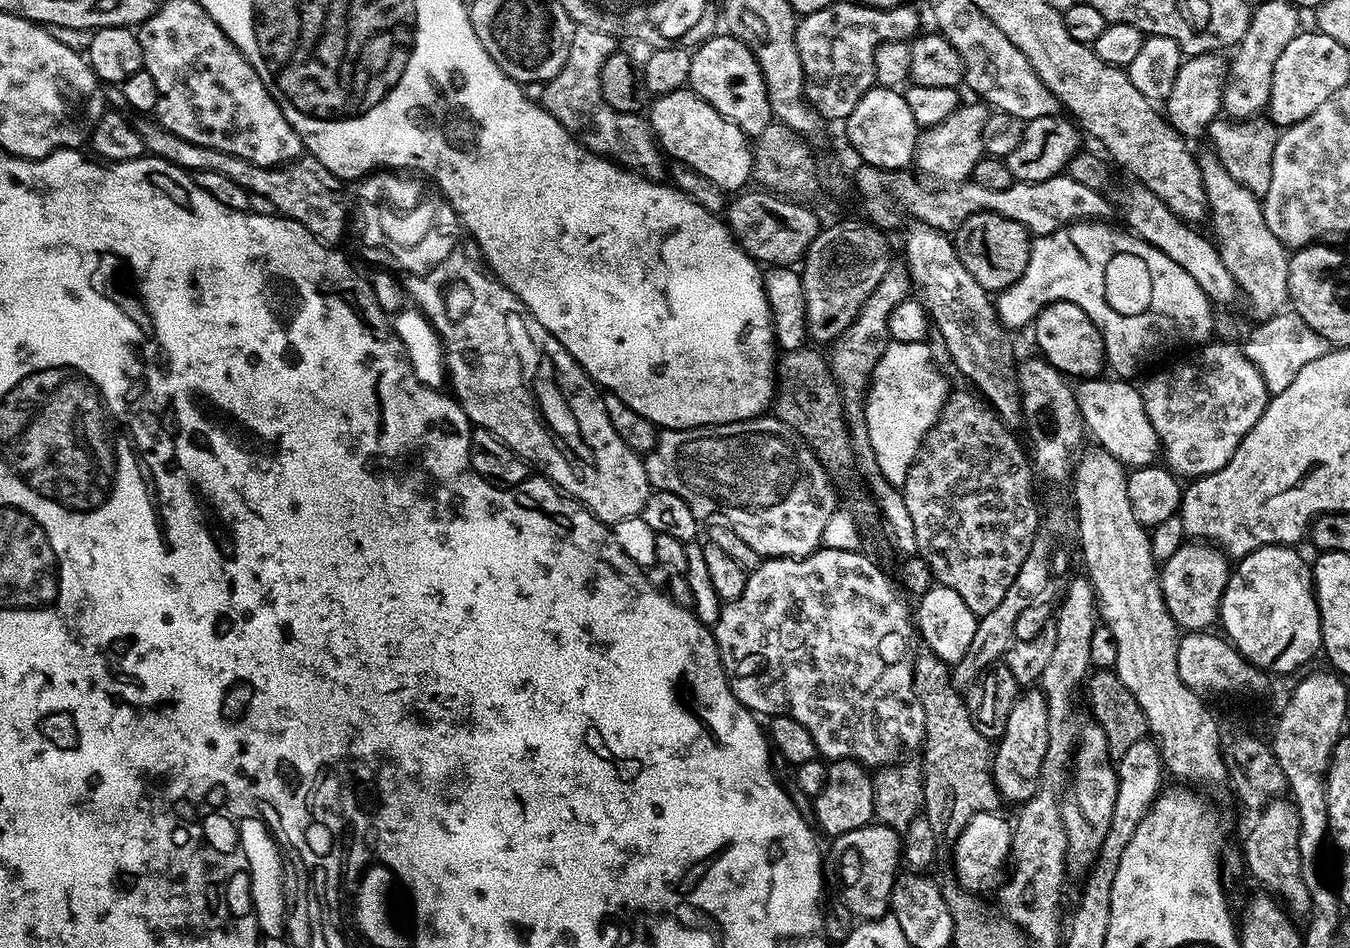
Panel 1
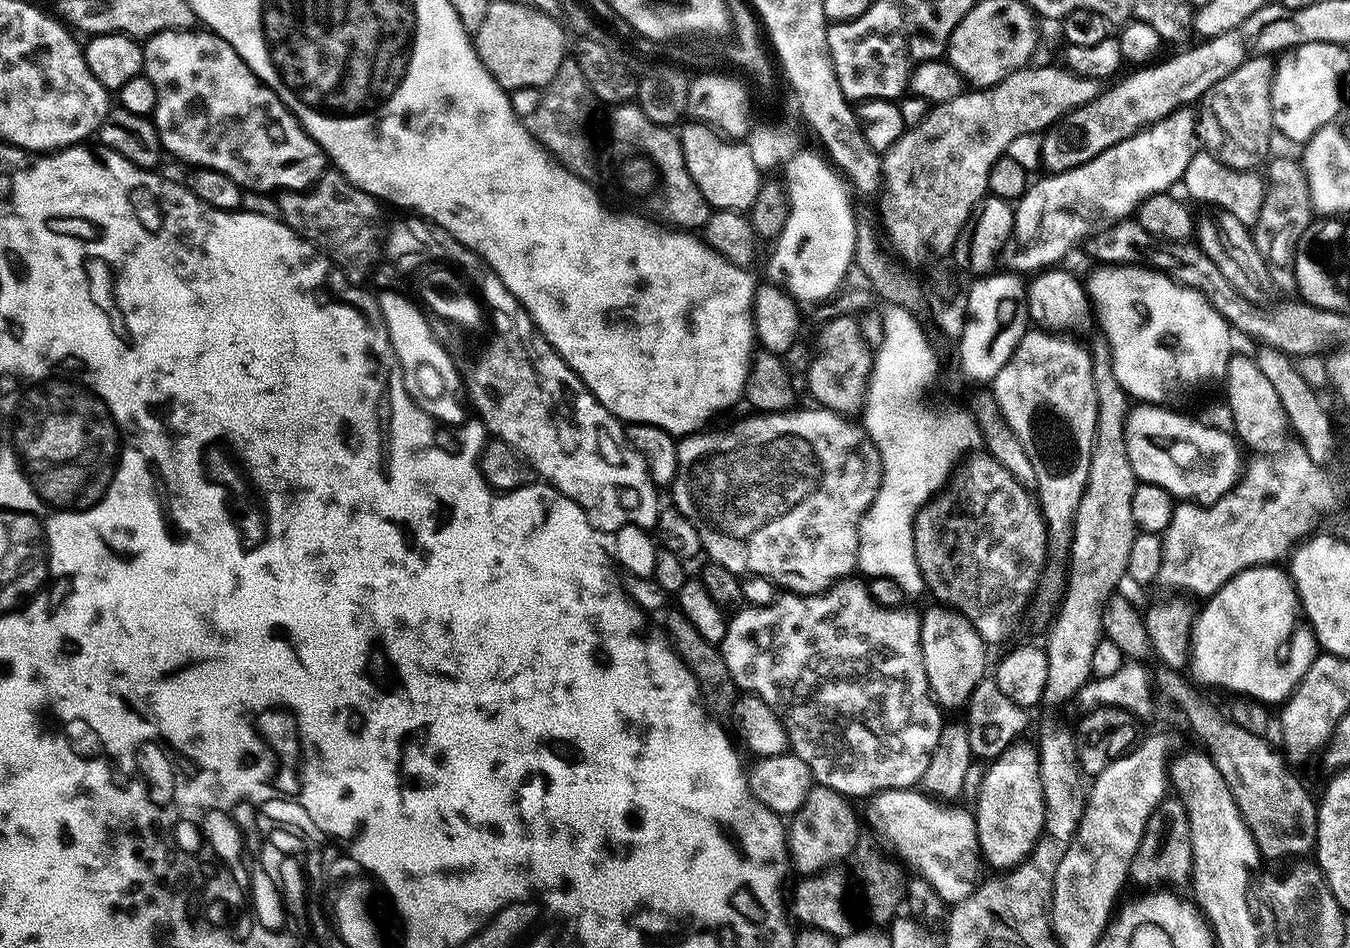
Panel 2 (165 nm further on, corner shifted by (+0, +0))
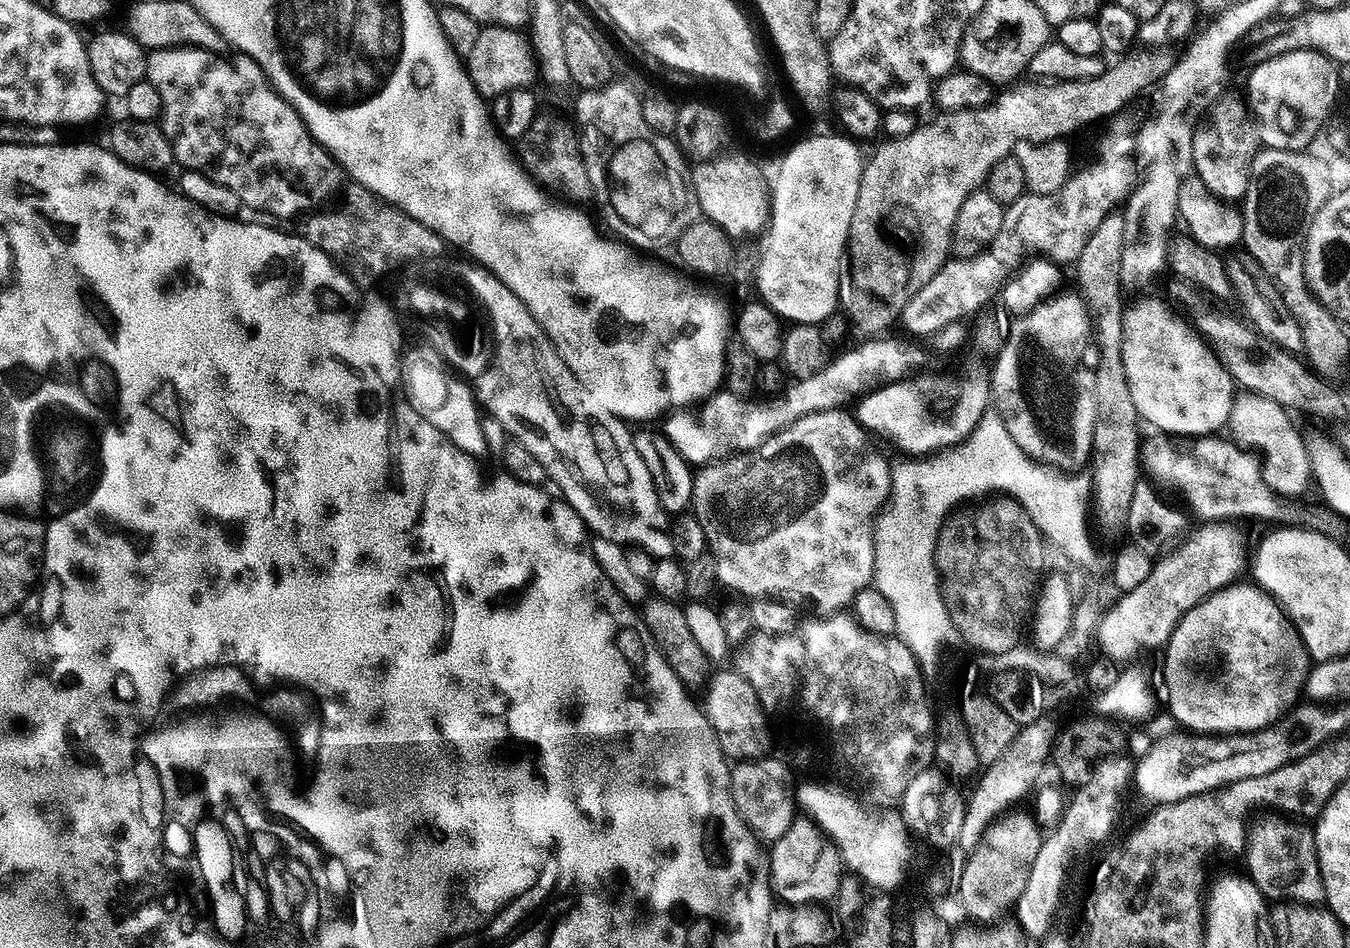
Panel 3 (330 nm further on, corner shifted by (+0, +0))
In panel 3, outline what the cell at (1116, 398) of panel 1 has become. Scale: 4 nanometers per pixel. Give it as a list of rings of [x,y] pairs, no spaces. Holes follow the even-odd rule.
[[[1168,434],[1145,439],[1141,445],[1141,463],[1160,482],[1178,490],[1190,504],[1191,510],[1204,522],[1222,522],[1242,518],[1257,518],[1260,522],[1268,522],[1268,502],[1277,495],[1269,490],[1261,478],[1259,457],[1241,448],[1235,441],[1218,436],[1203,437],[1201,448],[1190,448],[1187,441],[1173,438]]]

